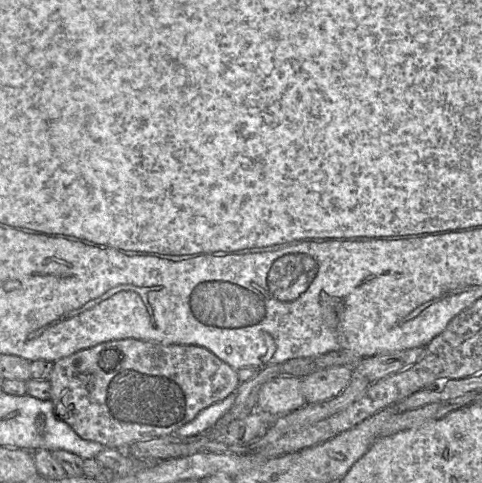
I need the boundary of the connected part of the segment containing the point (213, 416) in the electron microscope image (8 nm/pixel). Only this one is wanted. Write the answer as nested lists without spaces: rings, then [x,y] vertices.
[[[234,392],[225,399],[202,410],[193,420],[181,426],[172,435],[181,437],[200,435],[201,433],[212,428],[216,422],[232,408],[235,400],[236,393]]]

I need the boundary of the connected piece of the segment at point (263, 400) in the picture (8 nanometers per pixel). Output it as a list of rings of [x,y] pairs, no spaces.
[[[279,376],[262,386],[257,409],[270,414],[287,414],[304,407],[306,399],[301,392],[301,379]]]

